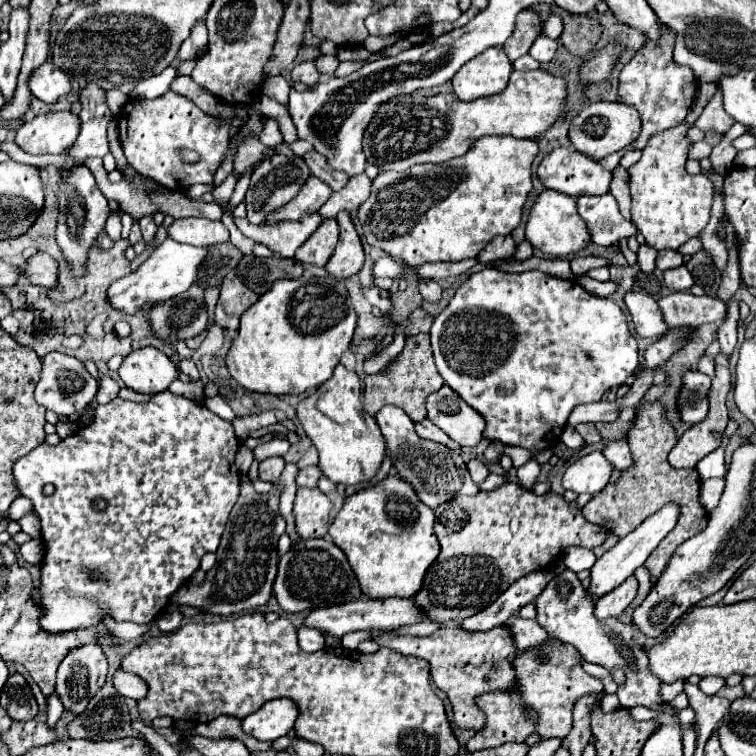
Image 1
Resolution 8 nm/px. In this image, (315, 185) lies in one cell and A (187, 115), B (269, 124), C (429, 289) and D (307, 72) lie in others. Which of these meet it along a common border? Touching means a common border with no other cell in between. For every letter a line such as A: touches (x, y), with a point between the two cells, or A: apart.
A: apart
B: apart
C: apart
D: apart

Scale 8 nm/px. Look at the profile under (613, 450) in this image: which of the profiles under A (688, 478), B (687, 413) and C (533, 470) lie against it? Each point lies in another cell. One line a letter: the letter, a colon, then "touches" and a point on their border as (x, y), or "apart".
A: touches (631, 455)
B: apart
C: apart

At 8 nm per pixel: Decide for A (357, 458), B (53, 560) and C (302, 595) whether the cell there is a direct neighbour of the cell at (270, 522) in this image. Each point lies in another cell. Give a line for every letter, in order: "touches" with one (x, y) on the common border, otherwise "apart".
A: apart
B: touches (227, 520)
C: touches (275, 576)

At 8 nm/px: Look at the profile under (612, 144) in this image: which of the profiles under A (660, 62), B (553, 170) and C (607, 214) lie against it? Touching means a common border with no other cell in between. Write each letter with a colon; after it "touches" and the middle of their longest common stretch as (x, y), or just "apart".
A: touches (638, 116)
B: touches (584, 154)
C: apart

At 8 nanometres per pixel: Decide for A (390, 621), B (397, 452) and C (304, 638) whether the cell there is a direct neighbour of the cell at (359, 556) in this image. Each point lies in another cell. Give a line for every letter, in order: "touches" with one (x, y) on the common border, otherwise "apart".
A: touches (387, 597)
B: touches (414, 491)
C: apart

